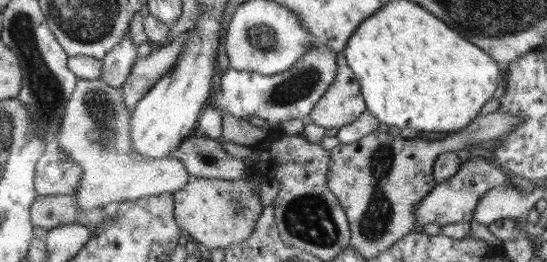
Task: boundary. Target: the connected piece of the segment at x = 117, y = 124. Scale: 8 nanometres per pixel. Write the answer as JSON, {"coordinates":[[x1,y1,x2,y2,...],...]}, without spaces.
{"coordinates":[[101,79,77,80,74,93,65,107,65,115,61,117,56,145,83,167,81,185,73,191,77,204,83,210,150,195,172,194,195,179,187,174,185,164,173,156,157,159,133,153,129,124,131,113,124,107,120,89]]}

